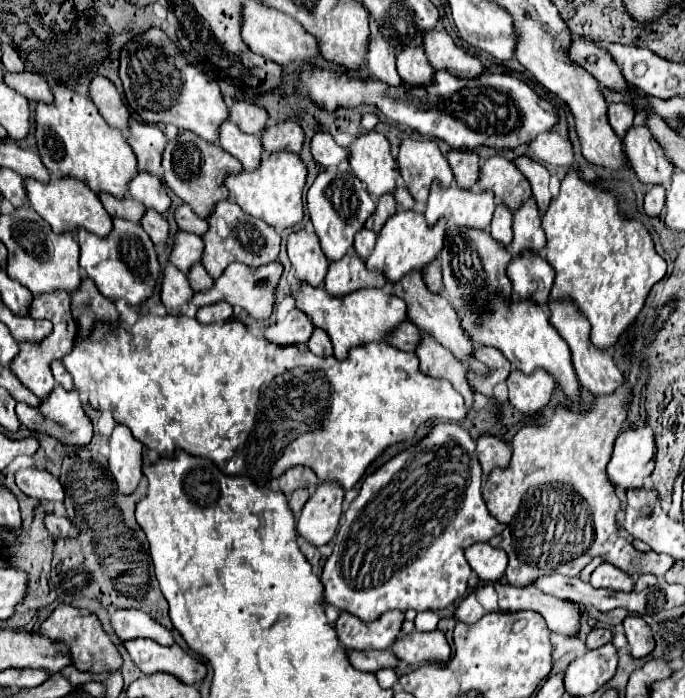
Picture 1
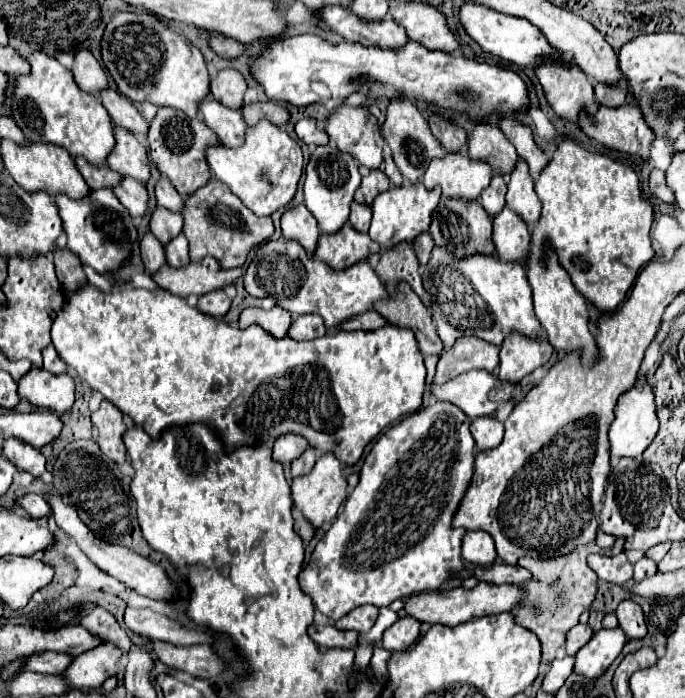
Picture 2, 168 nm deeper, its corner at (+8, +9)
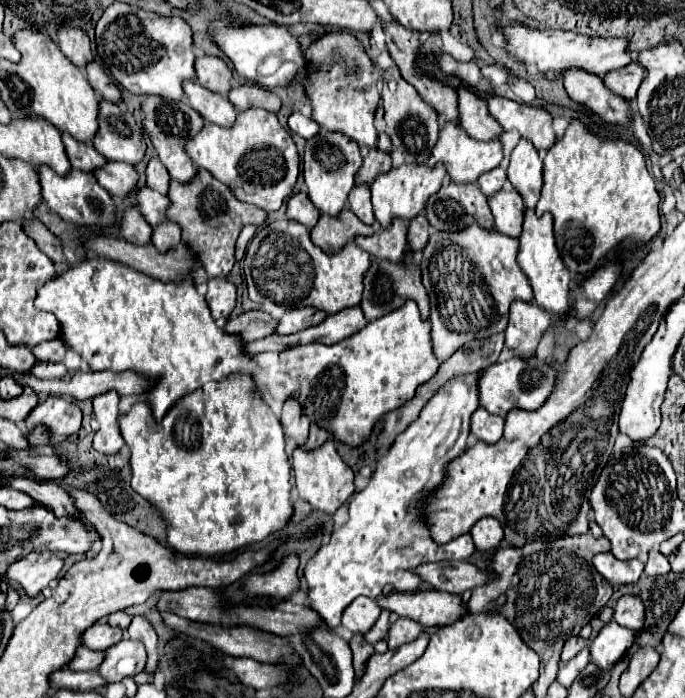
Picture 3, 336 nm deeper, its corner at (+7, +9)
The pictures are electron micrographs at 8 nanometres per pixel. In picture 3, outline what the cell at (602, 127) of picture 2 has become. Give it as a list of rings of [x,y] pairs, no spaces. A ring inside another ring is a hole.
[[[569,68],[561,74],[561,78],[571,100],[583,102],[583,106],[591,108],[605,122],[623,126],[631,124],[629,102],[607,90],[601,76],[589,74],[581,68]]]

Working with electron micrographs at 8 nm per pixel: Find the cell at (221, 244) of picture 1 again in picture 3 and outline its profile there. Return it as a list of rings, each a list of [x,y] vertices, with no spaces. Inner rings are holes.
[[[199,168],[197,174],[185,184],[171,180],[167,196],[171,200],[171,206],[167,208],[167,218],[181,226],[183,242],[203,262],[209,278],[217,278],[217,276],[221,278],[231,272],[235,262],[233,250],[241,228],[245,224],[261,226],[267,220],[267,212],[263,212],[253,204],[237,202],[233,192],[203,168]]]

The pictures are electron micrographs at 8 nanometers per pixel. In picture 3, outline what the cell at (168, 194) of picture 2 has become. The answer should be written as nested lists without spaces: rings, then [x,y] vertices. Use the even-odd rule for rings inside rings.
[[[153,156],[153,158],[149,160],[145,174],[147,174],[147,186],[149,186],[149,188],[153,188],[153,190],[157,190],[157,192],[161,192],[161,194],[167,194],[171,176],[169,176],[167,168],[161,164],[161,160],[159,160],[157,156]]]

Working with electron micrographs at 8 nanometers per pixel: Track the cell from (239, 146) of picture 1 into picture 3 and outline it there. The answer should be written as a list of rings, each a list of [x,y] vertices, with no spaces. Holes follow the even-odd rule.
[[[185,80],[183,90],[189,98],[191,108],[195,108],[207,122],[213,122],[219,126],[231,126],[235,122],[237,110],[225,96],[211,92],[193,80]]]

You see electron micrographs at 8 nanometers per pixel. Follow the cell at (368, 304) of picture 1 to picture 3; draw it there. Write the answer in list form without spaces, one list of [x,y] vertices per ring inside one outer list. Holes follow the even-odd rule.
[[[275,220],[259,228],[249,242],[243,272],[253,302],[261,304],[267,298],[285,308],[313,306],[327,314],[335,314],[361,302],[361,276],[369,268],[369,262],[371,256],[355,242],[345,244],[337,254],[329,256],[311,242],[307,226],[295,220]]]

